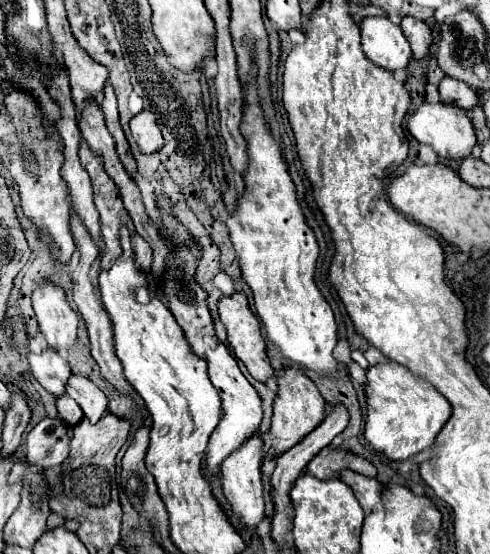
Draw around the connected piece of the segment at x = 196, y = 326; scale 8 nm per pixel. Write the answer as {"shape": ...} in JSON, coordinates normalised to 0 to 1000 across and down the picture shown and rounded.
{"shape":[[[322,417],[327,421],[327,431],[339,435],[339,446],[347,449],[343,457],[343,471],[339,471],[339,489],[335,489],[335,500],[331,504],[331,514],[327,514],[327,529],[343,551],[343,558],[351,561],[355,576],[363,579],[363,587],[371,590],[384,619],[392,623],[392,630],[424,652],[424,677],[429,677],[429,688],[433,695],[441,699],[445,713],[453,717],[453,738],[457,738],[457,749],[445,764],[445,771],[437,774],[437,782],[429,785],[429,800],[424,800],[424,810],[420,810],[420,839],[433,854],[449,854],[449,836],[457,832],[457,825],[465,825],[473,818],[473,810],[482,810],[494,796],[502,796],[531,767],[535,760],[535,727],[531,727],[531,713],[527,706],[510,695],[510,688],[494,677],[482,648],[469,641],[469,634],[461,630],[457,619],[445,616],[441,601],[437,601],[437,583],[433,583],[433,572],[429,572],[429,561],[424,561],[424,551],[420,551],[420,536],[424,529],[400,511],[400,504],[392,496],[376,496],[371,493],[371,471],[359,464],[359,449],[380,442],[380,439],[367,439],[359,435],[355,428],[347,428],[343,421],[335,417]]]}

